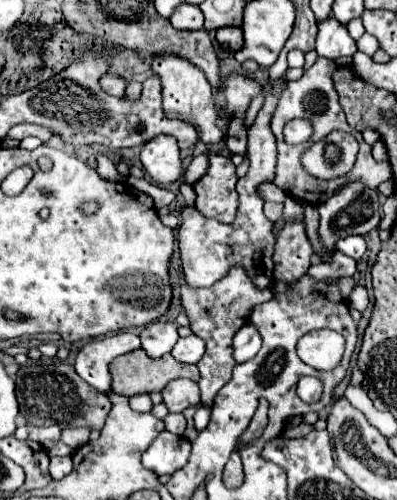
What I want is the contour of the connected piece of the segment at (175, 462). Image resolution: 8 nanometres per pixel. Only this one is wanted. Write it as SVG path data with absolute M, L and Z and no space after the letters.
M162 431L158 439L142 455L142 463L156 475L172 475L182 469L190 457L190 441L168 431Z

